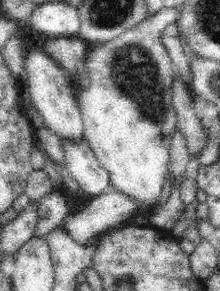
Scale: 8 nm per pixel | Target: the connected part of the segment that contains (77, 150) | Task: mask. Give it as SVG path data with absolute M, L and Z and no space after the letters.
M84 139L81 142L64 142L65 157L63 163L69 173L77 180L80 189L89 195L99 195L112 189L108 171L99 163Z

